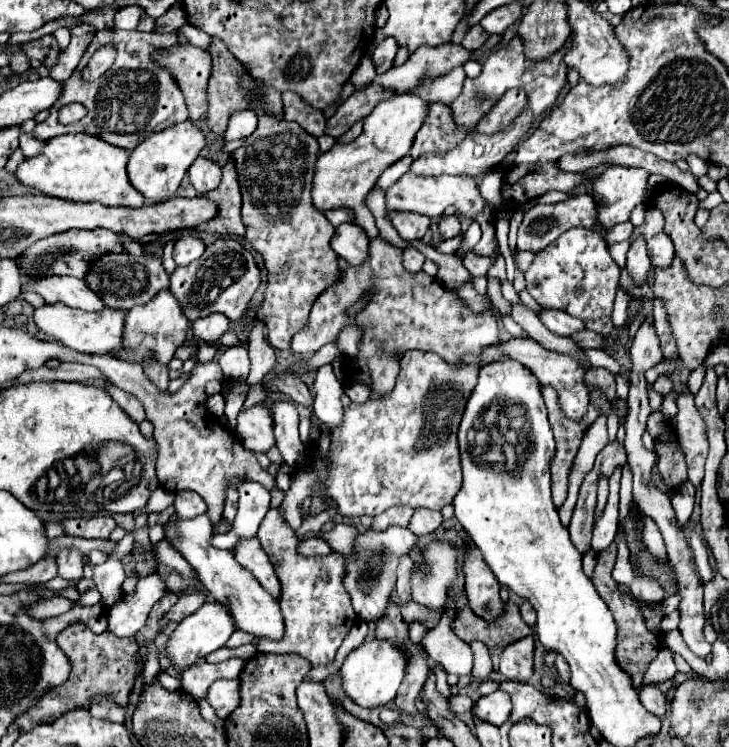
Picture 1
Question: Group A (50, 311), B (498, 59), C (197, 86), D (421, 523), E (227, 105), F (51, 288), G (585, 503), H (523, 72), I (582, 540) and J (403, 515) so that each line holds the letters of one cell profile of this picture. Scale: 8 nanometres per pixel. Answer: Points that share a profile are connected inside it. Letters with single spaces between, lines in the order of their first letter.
A
B H
C
D
E
F
G I
J

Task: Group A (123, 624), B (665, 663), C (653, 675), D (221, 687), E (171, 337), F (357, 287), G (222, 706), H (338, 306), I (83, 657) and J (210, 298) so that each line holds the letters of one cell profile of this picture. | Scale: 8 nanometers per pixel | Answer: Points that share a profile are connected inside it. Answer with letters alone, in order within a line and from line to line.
A
B C
D G
E
F H
I
J

